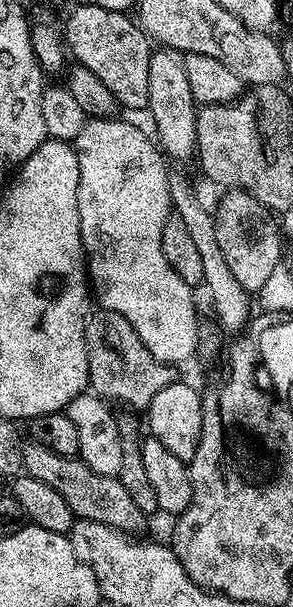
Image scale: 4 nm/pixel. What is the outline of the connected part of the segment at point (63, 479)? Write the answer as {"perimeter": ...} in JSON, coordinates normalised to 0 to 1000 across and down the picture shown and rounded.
{"perimeter":[[[99,723],[72,735],[78,743],[82,778],[102,786],[137,789],[143,796],[160,796],[229,822],[229,835],[242,835],[253,853],[334,858],[355,865],[392,868],[413,878],[444,881],[478,880],[478,871],[502,858],[502,848],[461,835],[447,824],[447,815],[420,802],[413,787],[403,784],[369,786],[338,783],[338,776],[311,776],[297,763],[276,759],[273,751],[232,753],[201,750],[147,730]]]}

